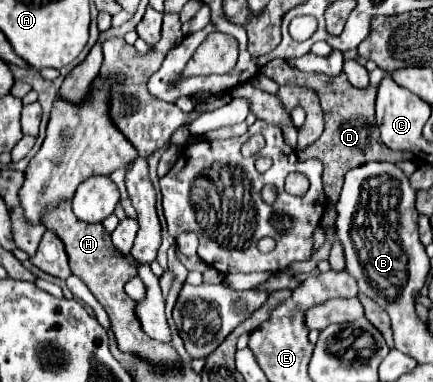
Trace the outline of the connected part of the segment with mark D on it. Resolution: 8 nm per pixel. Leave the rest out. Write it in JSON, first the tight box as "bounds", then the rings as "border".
{"bounds":[262,60,412,204],"border":[[[270,60],[262,72],[274,80],[278,86],[302,86],[302,88],[310,88],[318,94],[320,106],[324,110],[324,120],[326,120],[326,128],[324,134],[312,144],[308,146],[304,152],[300,152],[300,158],[318,158],[324,164],[324,194],[326,198],[334,204],[338,202],[338,194],[342,190],[342,182],[344,182],[344,174],[346,170],[360,166],[364,162],[402,162],[402,160],[412,160],[410,152],[392,152],[390,148],[384,146],[376,120],[374,120],[374,98],[376,98],[376,88],[368,86],[368,90],[358,90],[354,86],[350,86],[346,74],[342,72],[336,78],[328,78],[326,74],[320,72],[300,72],[296,68],[290,68],[284,60]]]}

